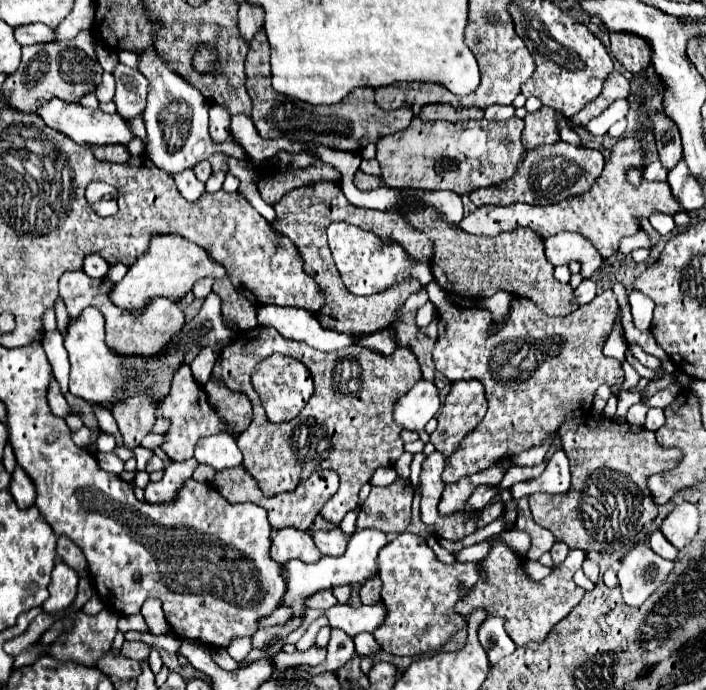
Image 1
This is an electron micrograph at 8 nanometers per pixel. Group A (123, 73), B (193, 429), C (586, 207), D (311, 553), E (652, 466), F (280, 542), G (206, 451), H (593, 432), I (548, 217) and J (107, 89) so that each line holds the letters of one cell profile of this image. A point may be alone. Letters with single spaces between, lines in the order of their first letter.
A
B
C I
D F
E H
G
J

